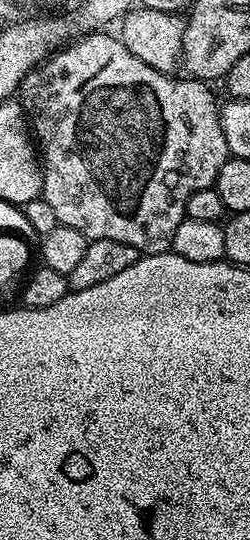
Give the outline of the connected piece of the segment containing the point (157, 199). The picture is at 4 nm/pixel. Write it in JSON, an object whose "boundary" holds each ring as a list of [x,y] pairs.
{"boundary":[[[94,32],[70,41],[64,48],[50,54],[46,61],[21,81],[19,101],[31,123],[31,130],[39,147],[39,158],[43,163],[41,197],[47,200],[47,204],[51,204],[60,225],[76,228],[90,240],[106,238],[120,240],[122,244],[131,244],[131,248],[140,250],[142,255],[167,254],[172,251],[175,228],[179,228],[185,218],[187,200],[191,200],[195,192],[210,189],[216,183],[219,168],[223,168],[223,164],[231,157],[227,136],[223,136],[221,111],[216,96],[205,87],[208,85],[204,81],[192,76],[181,77],[155,72],[155,68],[151,68],[151,64],[143,64],[139,56],[131,56],[131,52],[127,52],[127,48],[121,43],[120,37],[113,35],[112,38],[109,32]]]}

